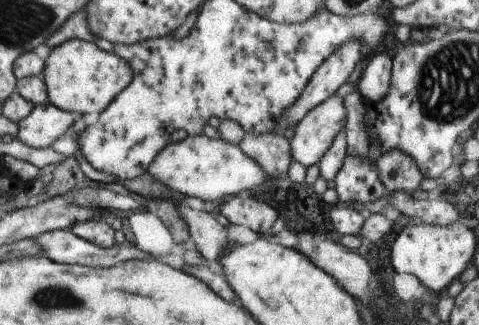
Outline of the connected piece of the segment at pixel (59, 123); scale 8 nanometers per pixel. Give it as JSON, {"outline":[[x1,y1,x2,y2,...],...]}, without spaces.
{"outline":[[50,103,33,105,31,112,16,123,16,138,27,147,49,147,69,126,72,126,76,115,60,110]]}

